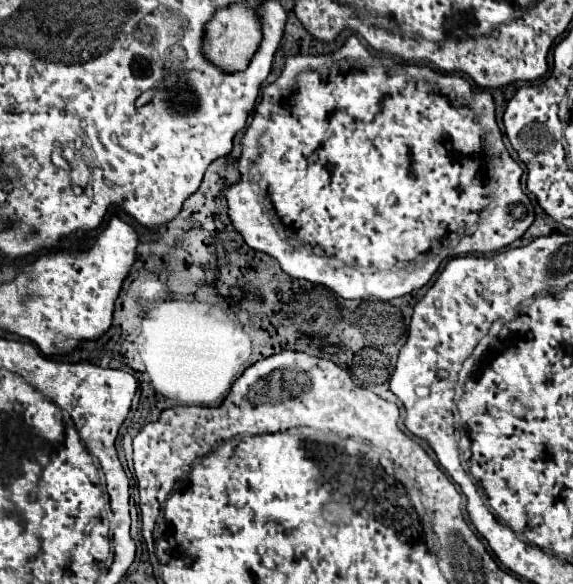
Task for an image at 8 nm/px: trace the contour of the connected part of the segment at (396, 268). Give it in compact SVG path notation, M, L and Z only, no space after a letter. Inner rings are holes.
M351 34L345 40L345 44L331 54L319 54L319 56L299 54L299 56L287 58L285 66L283 66L283 74L273 84L263 88L261 102L255 108L255 112L251 116L251 124L243 134L239 172L241 172L241 180L225 190L225 198L227 198L227 214L231 218L231 224L243 236L247 246L275 258L281 264L283 272L289 274L291 278L309 280L311 284L321 284L345 300L377 298L377 300L389 302L393 298L405 296L417 288L423 288L431 280L431 276L437 272L439 264L445 258L461 256L461 254L469 254L469 252L481 252L481 254L497 252L497 250L509 246L511 242L519 240L535 220L535 208L533 208L529 196L523 194L523 190L521 190L523 170L509 156L509 152L503 144L501 130L495 120L493 96L487 90L475 90L463 76L441 74L425 64L399 64L389 56L371 54L371 52L367 52L367 48L359 42L359 38L355 34ZM253 184L257 184L261 188L261 194L267 196L267 200L273 206L273 212L269 212L259 202L259 194ZM445 240L451 244L457 244L457 246L443 247L441 250ZM411 248L413 248L411 254L416 256L414 263L406 263L406 261L403 262L402 259L396 258L396 256L402 256L403 251L409 251Z

